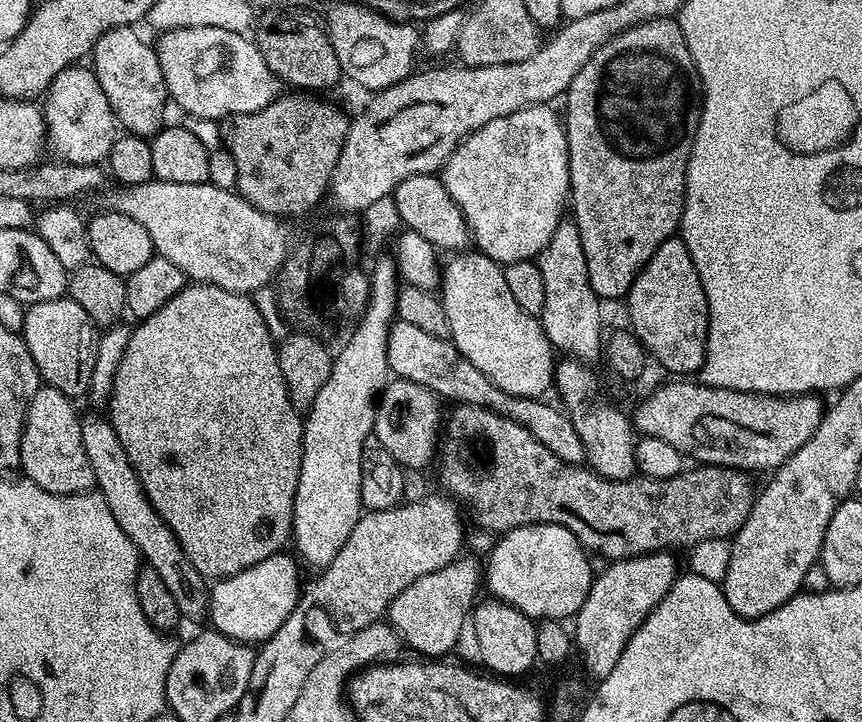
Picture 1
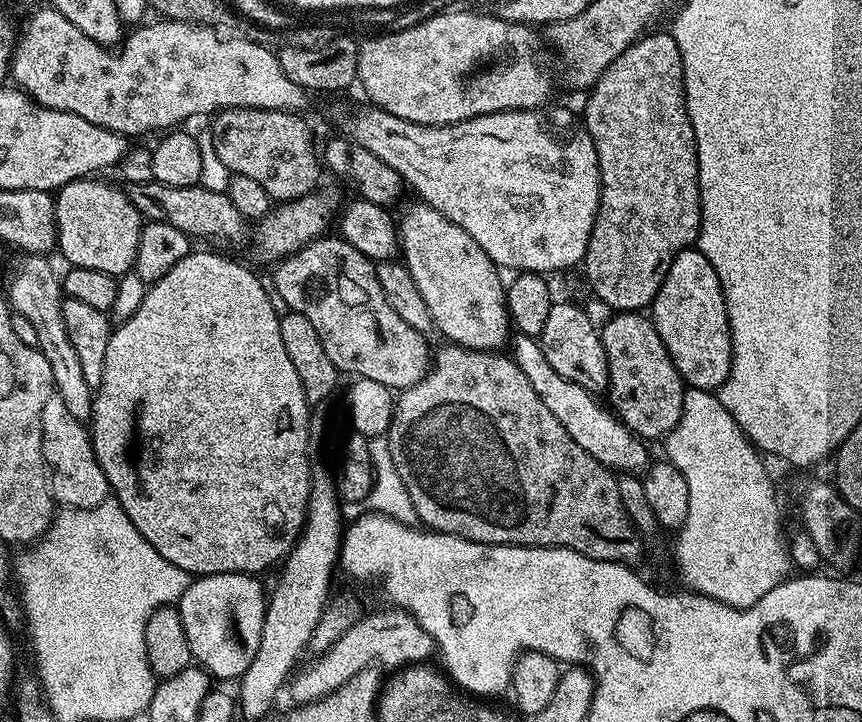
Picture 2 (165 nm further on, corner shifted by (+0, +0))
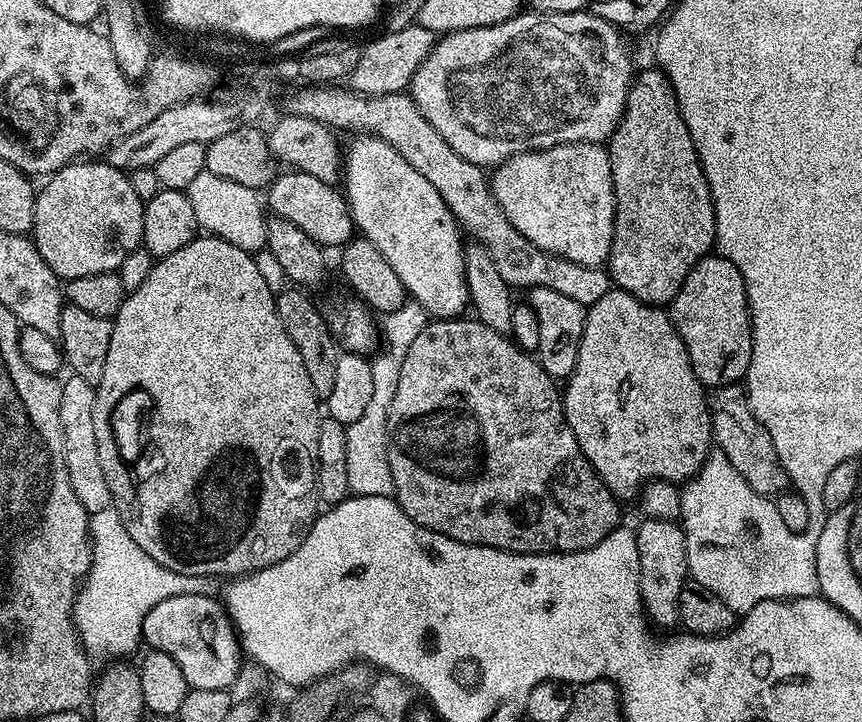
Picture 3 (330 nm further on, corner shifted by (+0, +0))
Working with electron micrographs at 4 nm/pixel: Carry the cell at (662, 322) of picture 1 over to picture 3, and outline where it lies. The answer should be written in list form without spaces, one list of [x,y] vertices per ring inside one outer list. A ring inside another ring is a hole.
[[[709,254],[699,260],[690,270],[690,274],[686,274],[682,290],[678,290],[678,294],[673,298],[670,315],[672,325],[678,330],[686,346],[686,354],[690,354],[690,366],[694,366],[694,374],[705,389],[719,390],[736,386],[747,377],[752,357],[752,316],[748,313],[744,279],[734,262],[719,254]]]

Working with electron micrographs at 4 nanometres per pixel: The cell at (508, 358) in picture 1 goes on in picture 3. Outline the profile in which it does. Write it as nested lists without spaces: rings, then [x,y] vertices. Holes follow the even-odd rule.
[[[357,135],[352,145],[347,145],[342,156],[342,191],[352,212],[353,225],[365,240],[374,242],[386,262],[390,262],[394,274],[402,278],[405,293],[425,308],[432,318],[456,318],[463,308],[469,307],[468,287],[464,273],[465,241],[460,241],[462,229],[452,216],[452,211],[442,202],[438,190],[386,142],[376,136]]]

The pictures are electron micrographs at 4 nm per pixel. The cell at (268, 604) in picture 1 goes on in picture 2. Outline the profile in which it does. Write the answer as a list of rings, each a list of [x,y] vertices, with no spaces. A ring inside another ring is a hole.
[[[247,572],[198,576],[178,602],[182,630],[186,630],[192,659],[217,681],[239,681],[250,662],[254,662],[254,654],[258,654],[258,642],[262,642],[266,588],[256,580],[259,579]]]

